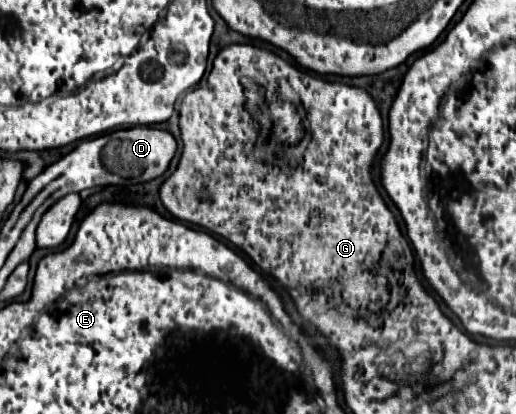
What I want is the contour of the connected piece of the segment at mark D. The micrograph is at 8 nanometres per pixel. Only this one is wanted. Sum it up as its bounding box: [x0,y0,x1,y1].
[17,126,177,230]

